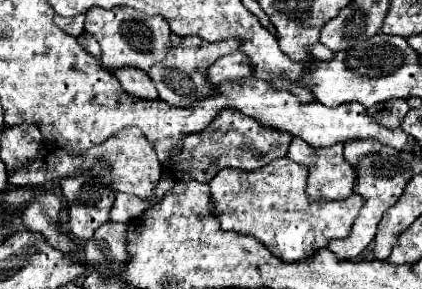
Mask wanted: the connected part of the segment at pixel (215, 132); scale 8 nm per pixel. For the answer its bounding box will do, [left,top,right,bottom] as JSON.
[172,109,292,183]

